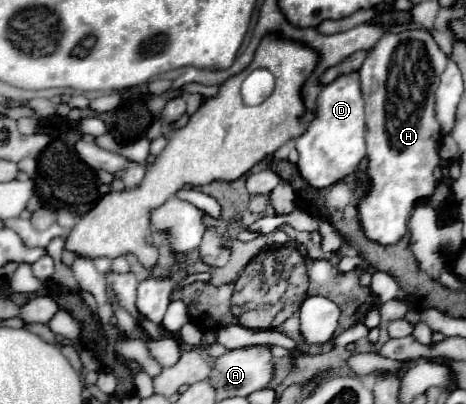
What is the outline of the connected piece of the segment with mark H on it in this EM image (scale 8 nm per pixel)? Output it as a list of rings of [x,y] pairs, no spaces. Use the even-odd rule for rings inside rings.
[[[409,29],[401,33],[383,33],[383,37],[367,51],[367,57],[359,69],[361,91],[365,101],[365,121],[367,121],[367,175],[371,179],[371,189],[367,197],[359,203],[359,219],[365,235],[381,245],[393,245],[407,233],[407,221],[421,199],[427,199],[435,191],[435,167],[439,167],[439,141],[441,131],[433,113],[435,91],[439,77],[447,67],[447,55],[441,51],[433,35],[425,29]]]

